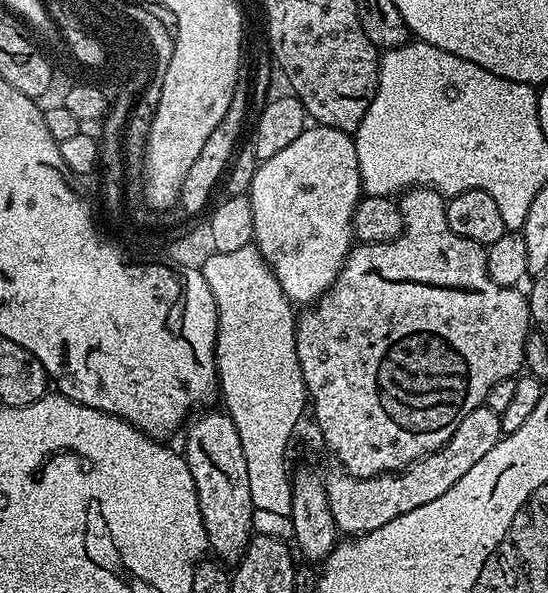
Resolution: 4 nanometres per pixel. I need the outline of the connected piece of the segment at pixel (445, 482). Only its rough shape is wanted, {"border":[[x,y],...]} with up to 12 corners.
{"border":[[481,406],[403,470],[326,483],[337,529],[361,536],[442,498],[501,439]]}

